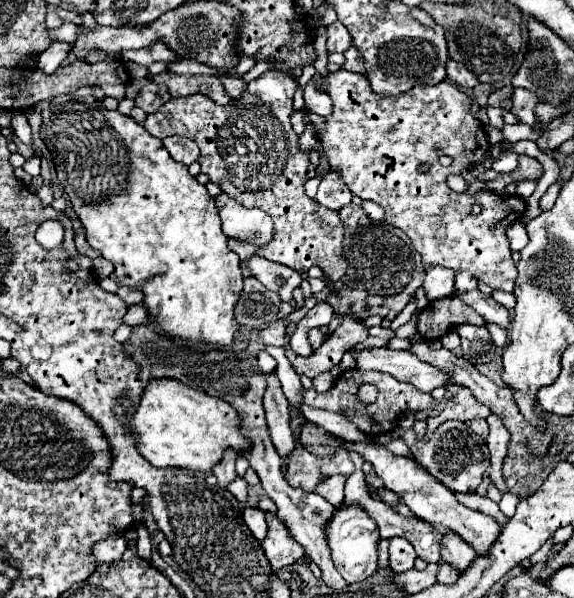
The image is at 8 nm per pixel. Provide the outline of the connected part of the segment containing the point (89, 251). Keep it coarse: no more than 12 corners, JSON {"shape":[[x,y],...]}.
{"shape":[[78,219],[74,221],[74,243],[78,253],[100,257],[96,249],[88,245],[84,227]]}

